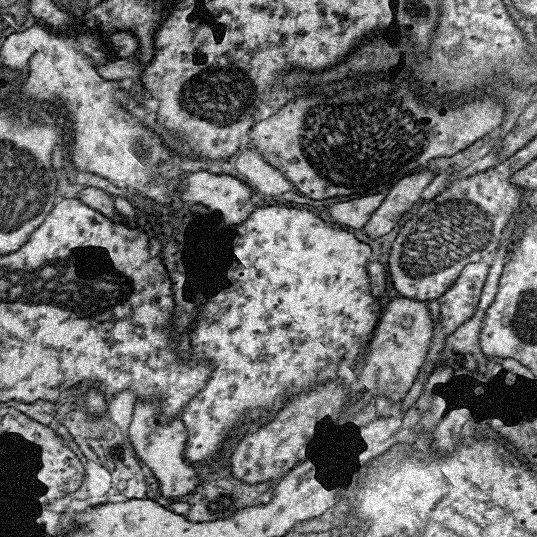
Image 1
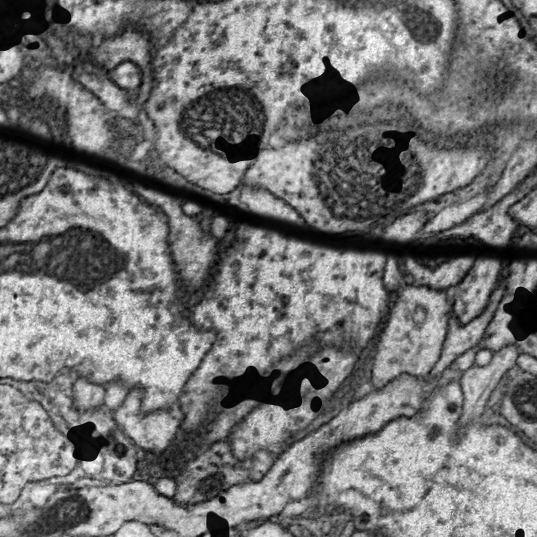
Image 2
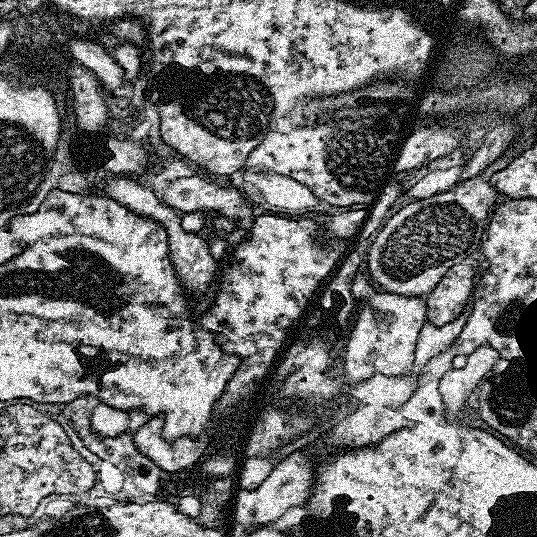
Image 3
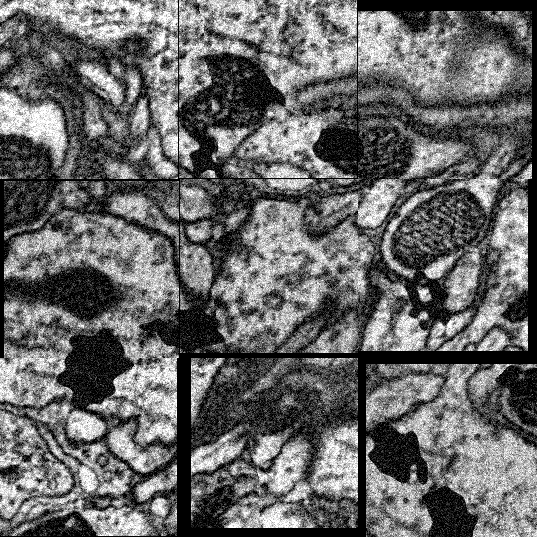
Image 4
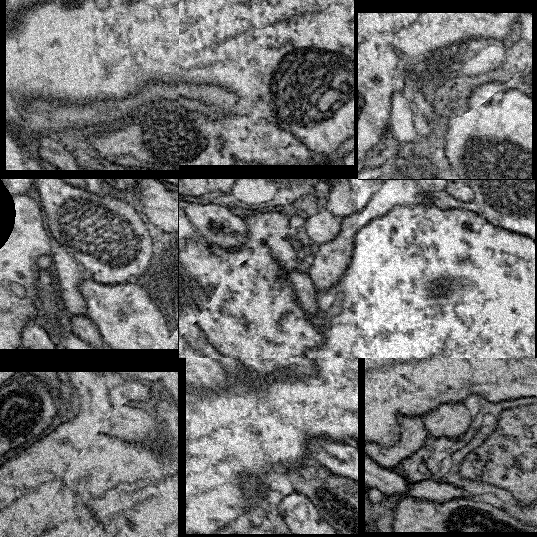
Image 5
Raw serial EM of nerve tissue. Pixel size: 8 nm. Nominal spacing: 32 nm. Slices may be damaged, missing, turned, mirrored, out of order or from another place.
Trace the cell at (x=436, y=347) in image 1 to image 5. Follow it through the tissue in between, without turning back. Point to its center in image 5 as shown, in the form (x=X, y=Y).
(x=67, y=269)

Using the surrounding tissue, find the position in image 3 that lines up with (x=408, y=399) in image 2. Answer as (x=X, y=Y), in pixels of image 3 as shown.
(x=385, y=401)

